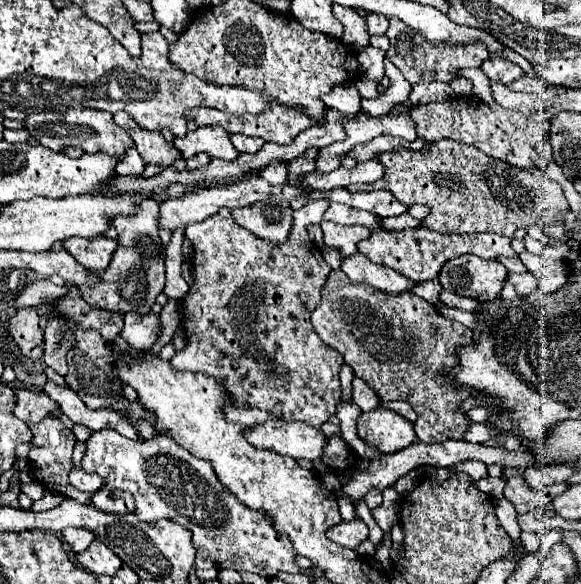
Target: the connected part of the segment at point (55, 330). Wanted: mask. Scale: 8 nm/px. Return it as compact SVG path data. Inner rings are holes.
M69 285L67 287L69 293L65 297L59 297L51 311L49 311L49 317L45 321L45 353L43 353L43 361L47 367L55 369L59 375L65 375L67 373L67 353L69 349L73 347L73 331L75 329L95 329L101 333L101 337L105 341L111 341L119 335L121 327L123 327L123 315L121 313L109 313L105 309L99 309L99 307L91 307L83 295L81 295L81 289L77 285Z

